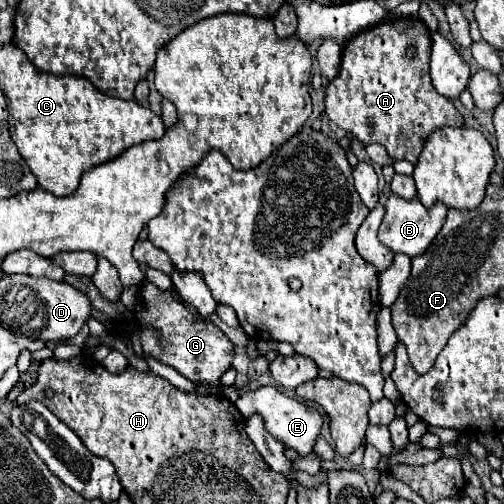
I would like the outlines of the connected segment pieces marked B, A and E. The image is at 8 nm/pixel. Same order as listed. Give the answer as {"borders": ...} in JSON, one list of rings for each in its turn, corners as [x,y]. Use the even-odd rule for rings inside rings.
{"borders":[[[[392,194],[386,202],[386,216],[380,224],[378,238],[392,252],[400,252],[400,254],[406,254],[410,258],[422,256],[424,250],[430,248],[436,234],[440,232],[444,220],[446,220],[446,212],[448,212],[448,208],[444,204],[434,204],[432,208],[424,208],[418,198],[404,200],[404,198],[398,198]]],[[[390,18],[370,30],[360,32],[358,36],[350,38],[342,50],[342,64],[340,72],[334,80],[326,86],[326,114],[328,118],[346,132],[352,132],[364,146],[380,144],[388,150],[394,160],[408,160],[412,164],[418,162],[422,154],[424,142],[434,130],[440,128],[456,128],[462,126],[462,114],[452,106],[452,102],[436,92],[430,78],[430,54],[432,54],[432,38],[430,30],[420,18]],[[416,46],[416,56],[408,58],[406,48]],[[374,122],[370,130],[366,124]]],[[[262,386],[262,388],[256,388],[256,390],[248,390],[234,404],[242,412],[244,418],[260,414],[264,418],[266,430],[278,442],[282,442],[284,448],[296,450],[298,456],[308,456],[308,454],[314,452],[316,440],[320,438],[320,428],[322,428],[322,414],[314,406],[308,406],[306,402],[300,402],[300,400],[294,400],[294,398],[288,398],[280,390],[276,390],[274,386]]]]}

